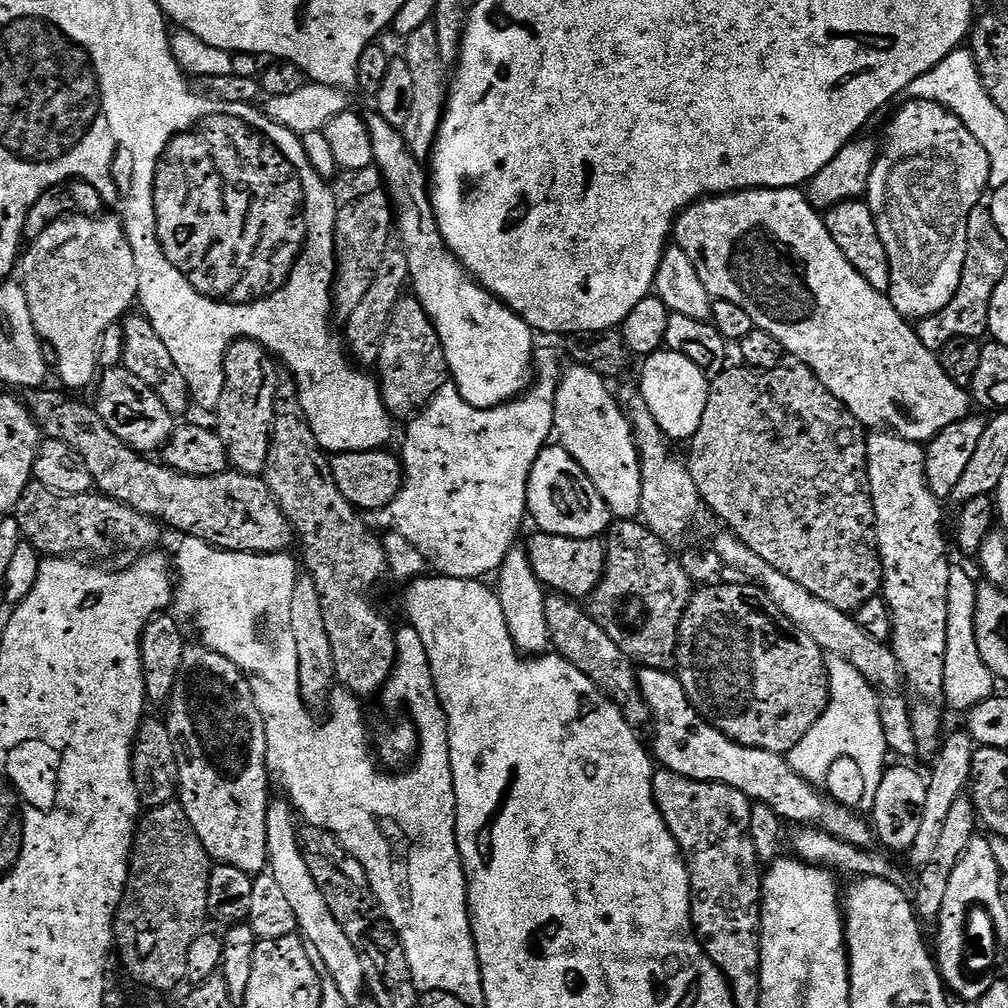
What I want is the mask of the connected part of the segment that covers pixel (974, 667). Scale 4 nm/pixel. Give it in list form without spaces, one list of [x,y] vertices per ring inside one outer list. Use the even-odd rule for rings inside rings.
[[[959,566],[950,574],[947,602],[947,650],[944,651],[943,699],[956,710],[966,712],[978,702],[993,695],[995,679],[978,654],[975,617],[977,583]]]

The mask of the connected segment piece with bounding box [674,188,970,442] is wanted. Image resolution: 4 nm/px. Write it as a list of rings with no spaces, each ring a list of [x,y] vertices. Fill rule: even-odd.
[[[750,188],[746,192],[725,192],[723,196],[710,196],[697,200],[676,217],[674,240],[686,254],[686,258],[690,258],[690,262],[694,262],[700,279],[707,284],[708,291],[713,297],[729,300],[737,304],[739,308],[744,308],[746,314],[750,314],[753,321],[758,322],[758,327],[762,331],[769,332],[789,357],[802,361],[852,411],[854,418],[869,429],[876,430],[883,426],[885,429],[895,432],[897,436],[904,437],[905,440],[927,442],[942,430],[946,430],[946,426],[959,420],[965,420],[969,416],[969,389],[967,387],[959,388],[961,385],[949,377],[941,366],[937,353],[922,346],[922,342],[916,336],[915,327],[901,316],[887,295],[881,289],[879,292],[871,284],[873,281],[869,277],[863,276],[842,254],[842,250],[838,250],[830,230],[824,224],[824,216],[812,207],[800,188]]]

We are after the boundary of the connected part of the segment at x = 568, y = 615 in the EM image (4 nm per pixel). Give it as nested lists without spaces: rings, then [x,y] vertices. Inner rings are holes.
[[[552,594],[545,602],[545,616],[548,623],[548,635],[551,643],[556,644],[555,651],[564,659],[569,660],[582,674],[586,674],[600,687],[605,696],[620,702],[623,701],[624,692],[633,691],[634,672],[627,668],[624,651],[618,647],[598,626],[598,622],[587,611],[579,608],[575,599],[559,594]]]

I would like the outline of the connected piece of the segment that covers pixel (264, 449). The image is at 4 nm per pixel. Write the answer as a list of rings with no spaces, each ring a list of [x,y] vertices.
[[[237,340],[228,348],[224,356],[224,389],[220,395],[220,407],[215,409],[214,416],[220,419],[218,431],[228,446],[230,464],[235,471],[248,476],[260,476],[267,469],[272,455],[272,426],[276,422],[278,400],[276,392],[268,388],[268,360],[259,344],[254,340]]]

